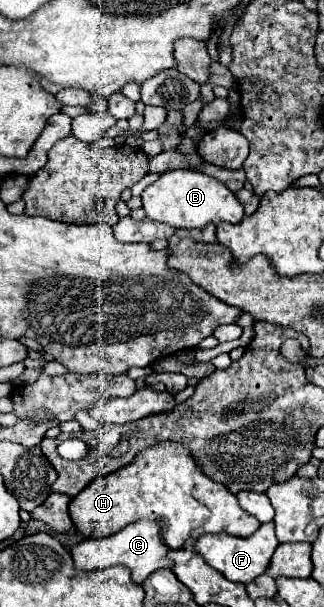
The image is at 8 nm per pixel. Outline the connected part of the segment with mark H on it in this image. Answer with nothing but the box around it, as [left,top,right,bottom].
[69,441,261,549]

